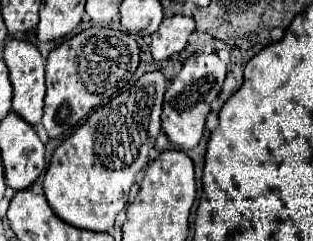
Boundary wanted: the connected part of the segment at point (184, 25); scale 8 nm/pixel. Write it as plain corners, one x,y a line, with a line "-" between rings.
172,16
164,18
160,28
150,36
150,52
156,62
170,60
174,54
186,48
188,36
194,30
194,18

